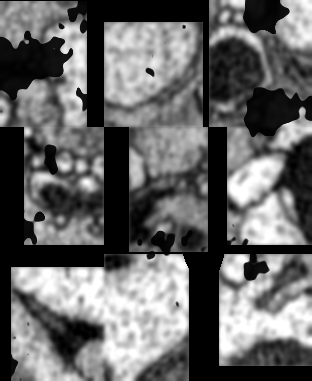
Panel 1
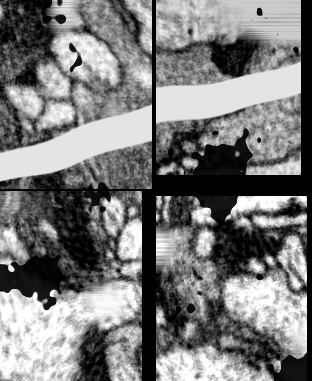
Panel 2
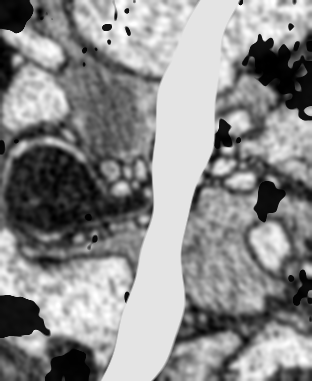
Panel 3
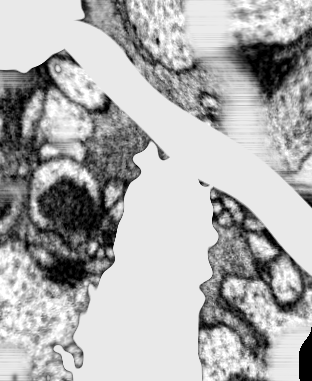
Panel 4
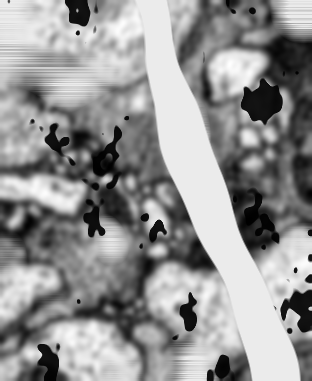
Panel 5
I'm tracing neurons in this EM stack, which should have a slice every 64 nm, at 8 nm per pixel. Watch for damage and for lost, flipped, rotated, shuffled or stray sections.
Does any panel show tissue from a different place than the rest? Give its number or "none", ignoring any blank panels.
none

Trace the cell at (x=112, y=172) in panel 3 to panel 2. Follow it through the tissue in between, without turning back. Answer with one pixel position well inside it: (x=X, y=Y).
(x=114, y=209)

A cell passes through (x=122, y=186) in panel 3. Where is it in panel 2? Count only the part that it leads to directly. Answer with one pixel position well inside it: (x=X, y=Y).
(x=134, y=237)

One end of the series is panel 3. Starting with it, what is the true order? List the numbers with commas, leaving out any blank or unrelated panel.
3, 1, 4, 5, 2

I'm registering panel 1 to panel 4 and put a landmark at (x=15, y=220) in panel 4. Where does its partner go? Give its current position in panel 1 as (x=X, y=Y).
(x=283, y=81)

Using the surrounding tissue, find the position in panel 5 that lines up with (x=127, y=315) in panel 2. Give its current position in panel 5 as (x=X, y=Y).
(x=161, y=308)

